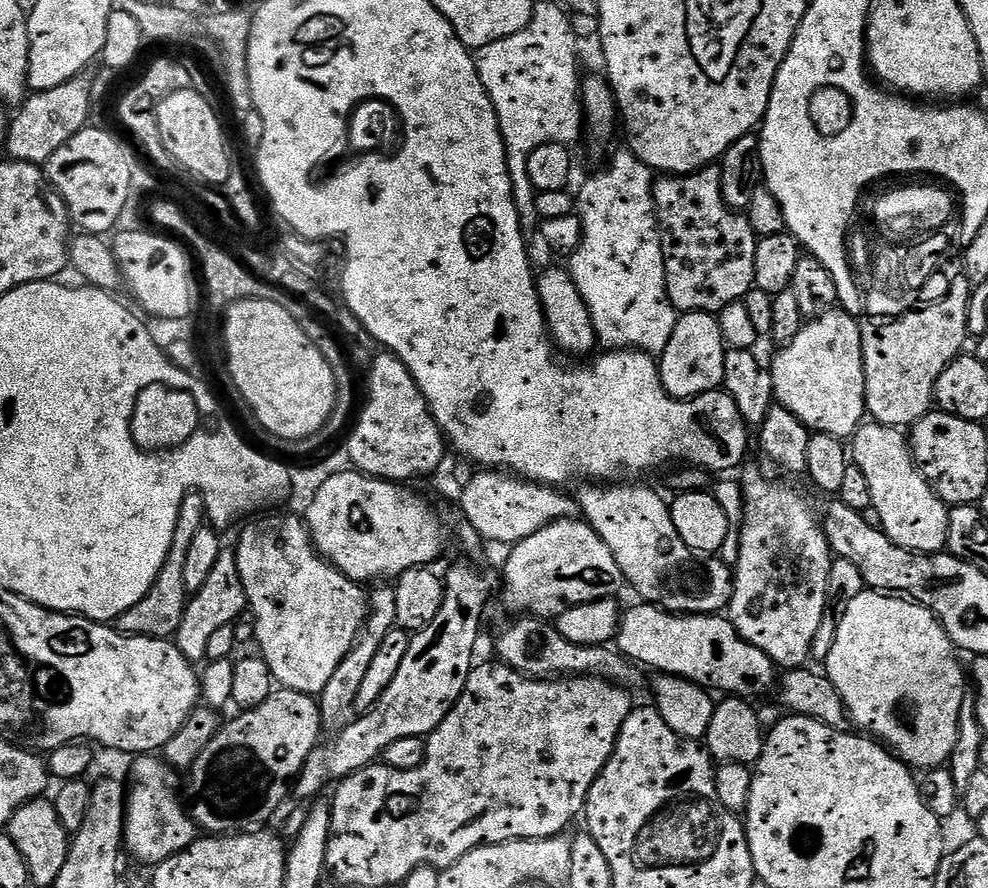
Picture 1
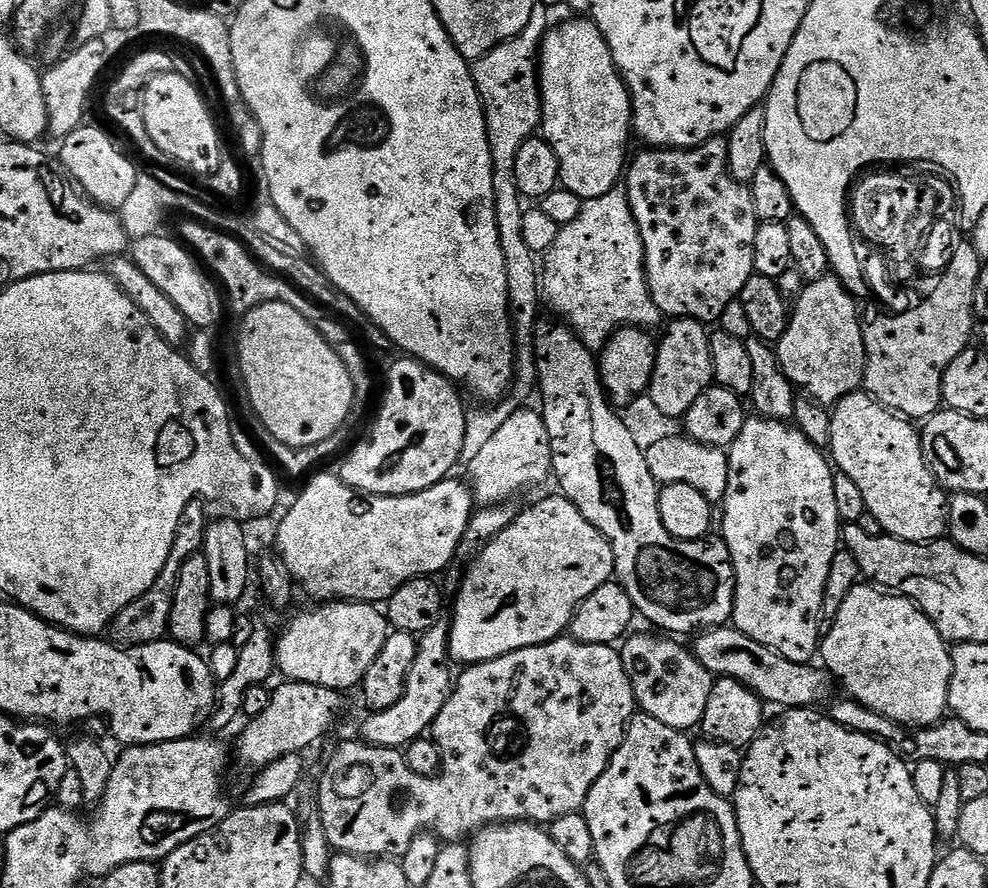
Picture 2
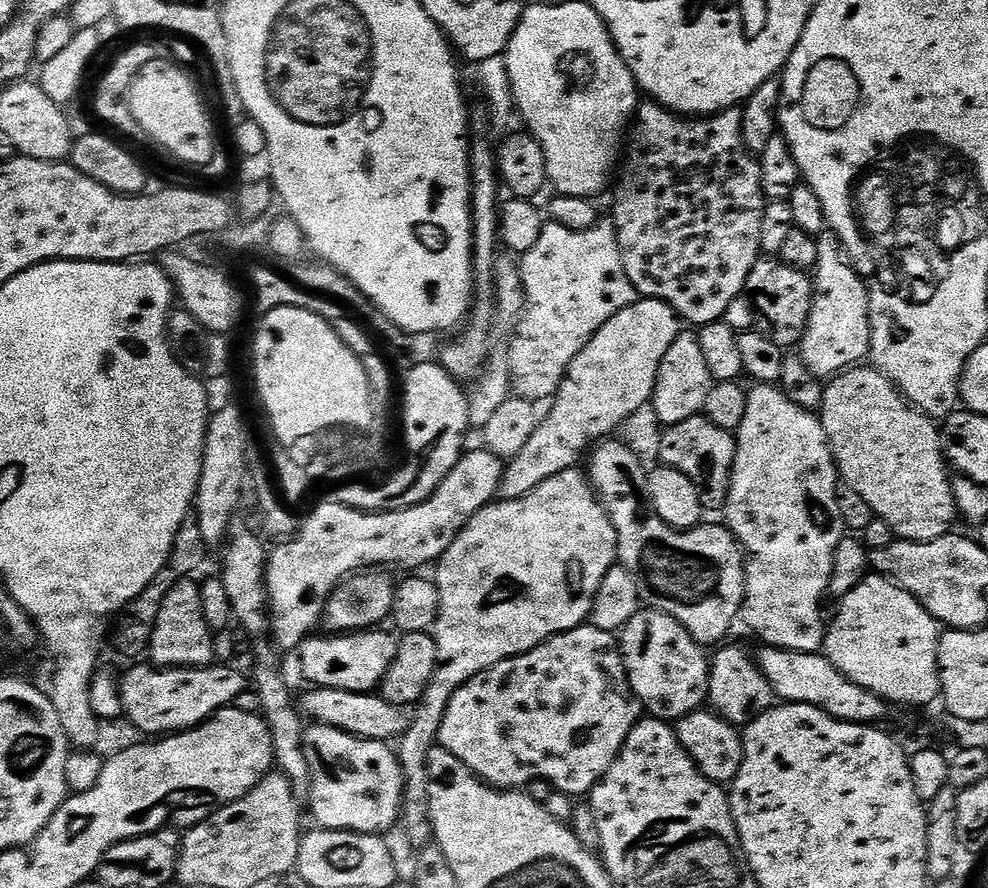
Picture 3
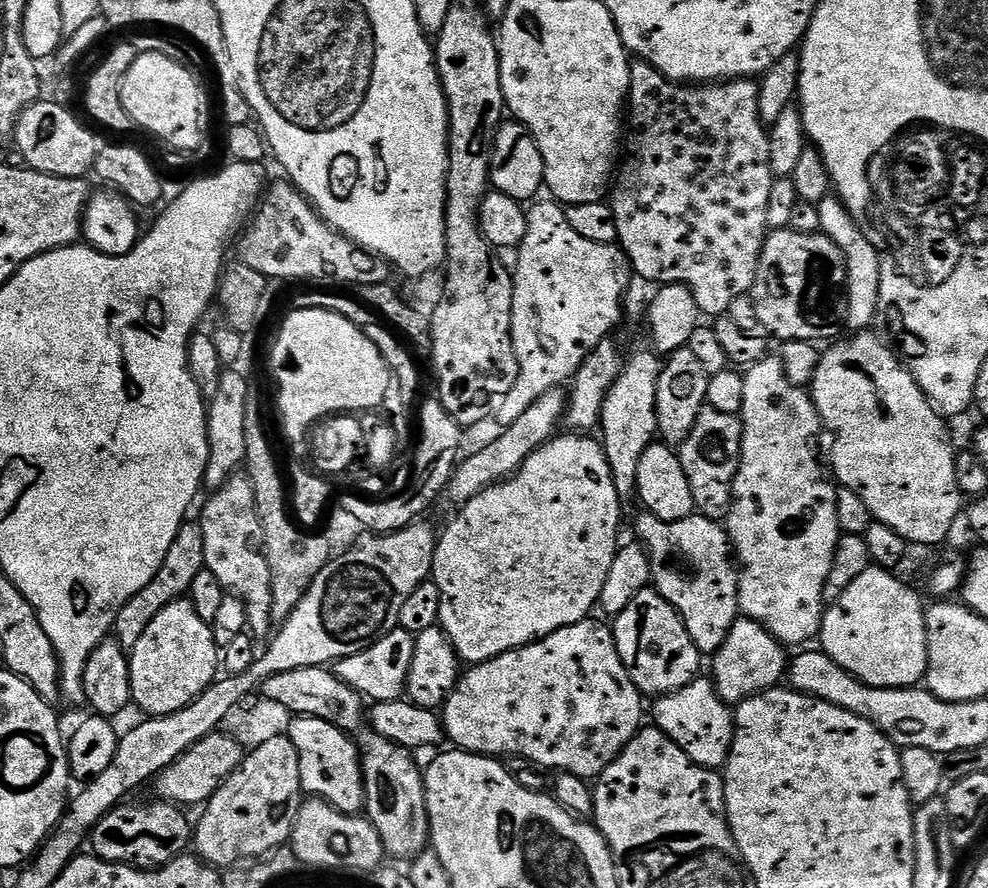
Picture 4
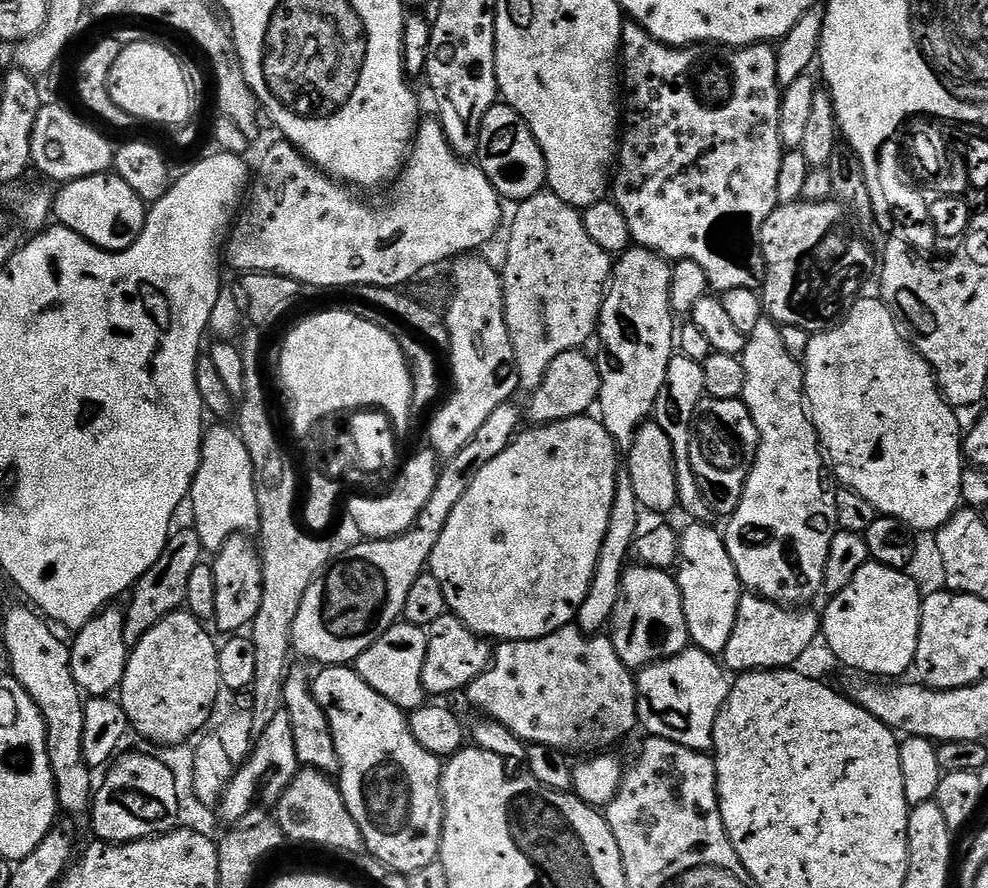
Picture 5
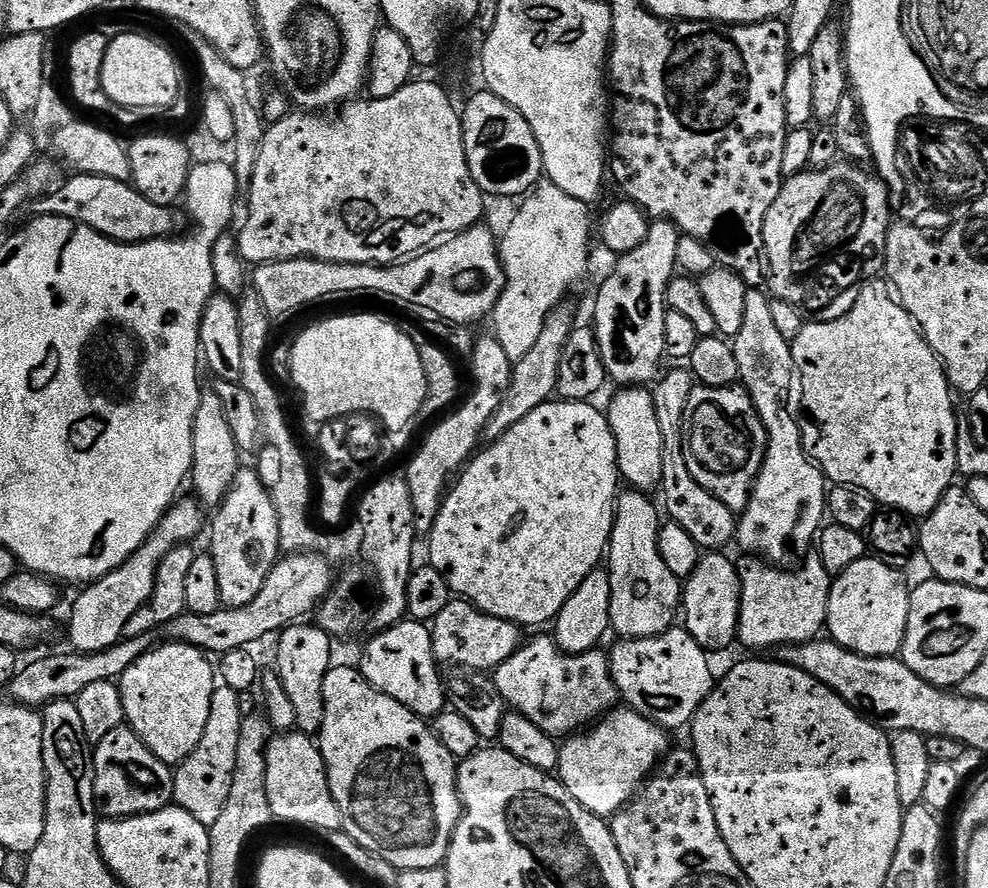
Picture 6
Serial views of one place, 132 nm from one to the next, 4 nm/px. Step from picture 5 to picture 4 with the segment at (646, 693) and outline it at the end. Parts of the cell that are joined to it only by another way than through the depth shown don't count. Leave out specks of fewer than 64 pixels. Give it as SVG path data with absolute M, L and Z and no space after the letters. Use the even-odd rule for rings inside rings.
M697 678L677 689L666 692L651 705L650 720L664 732L698 766L713 770L723 769L732 749L734 712L716 692L716 685L708 678Z

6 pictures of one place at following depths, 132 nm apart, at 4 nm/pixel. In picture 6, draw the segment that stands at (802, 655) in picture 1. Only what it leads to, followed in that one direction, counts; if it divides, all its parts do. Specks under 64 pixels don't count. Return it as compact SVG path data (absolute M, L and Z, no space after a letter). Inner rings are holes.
M748 291L746 310L742 317L742 330L738 330L738 334L731 341L734 358L738 358L739 383L750 394L768 435L768 449L764 455L756 484L752 488L752 497L746 510L738 516L735 543L741 544L748 551L745 553L755 554L778 568L795 570L808 559L813 551L814 541L825 523L828 492L826 487L824 488L824 484L826 485L824 473L812 463L812 459L804 451L804 433L800 431L797 417L794 418L788 413L788 391L794 388L796 367L792 357L791 343L786 338L782 338L776 323L772 321L771 305L772 300L767 291Z

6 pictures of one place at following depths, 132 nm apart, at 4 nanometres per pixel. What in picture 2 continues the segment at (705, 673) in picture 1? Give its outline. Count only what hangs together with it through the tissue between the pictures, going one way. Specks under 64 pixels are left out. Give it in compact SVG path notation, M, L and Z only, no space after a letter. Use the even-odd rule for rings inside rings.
M721 626L705 631L697 635L695 640L695 658L713 677L734 678L769 705L777 704L780 710L816 708L832 692L833 681L827 671L819 667L816 669L812 664L790 662L774 650L754 642L735 626Z

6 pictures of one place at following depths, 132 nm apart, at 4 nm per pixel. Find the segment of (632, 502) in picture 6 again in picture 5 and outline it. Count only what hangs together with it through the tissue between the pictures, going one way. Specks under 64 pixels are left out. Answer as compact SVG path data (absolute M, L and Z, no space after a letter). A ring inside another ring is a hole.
M645 564L625 567L618 602L610 621L610 639L618 658L622 658L630 670L639 670L676 656L689 647L682 594L671 571L648 568Z

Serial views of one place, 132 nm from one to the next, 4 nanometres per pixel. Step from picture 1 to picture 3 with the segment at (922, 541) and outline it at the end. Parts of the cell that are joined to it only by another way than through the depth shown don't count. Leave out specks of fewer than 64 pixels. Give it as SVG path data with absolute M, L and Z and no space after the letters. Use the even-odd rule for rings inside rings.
M857 366L841 372L840 375L831 377L827 381L824 390L824 403L819 409L818 415L824 424L828 435L828 445L832 448L832 457L836 460L836 471L839 479L845 484L854 486L866 502L870 502L873 513L879 519L884 520L892 528L893 533L901 540L936 540L940 536L947 536L953 531L952 519L957 519L956 503L952 497L952 481L950 479L950 468L944 459L944 448L940 445L941 429L937 421L930 416L925 416L919 408L913 408L900 394L899 388L891 384L877 368L871 366Z

